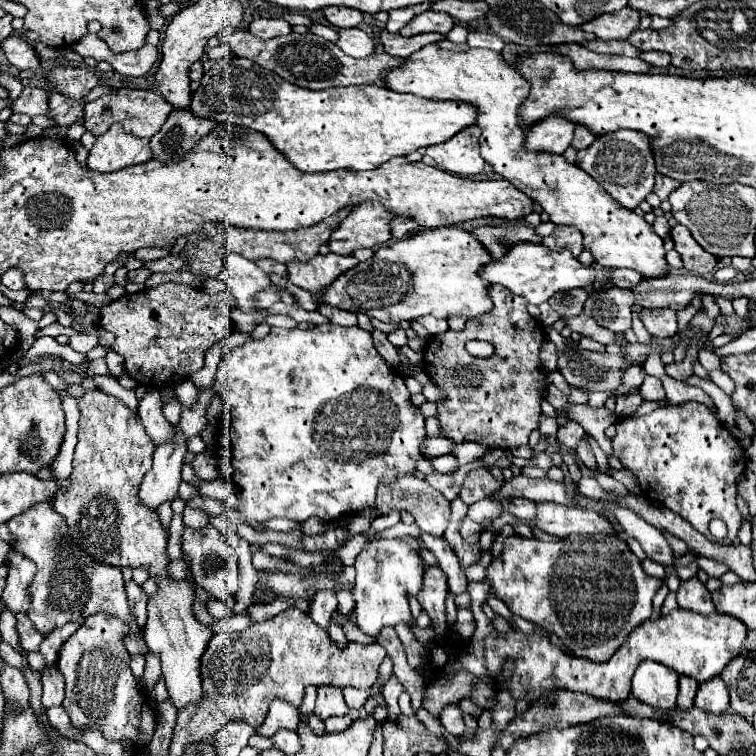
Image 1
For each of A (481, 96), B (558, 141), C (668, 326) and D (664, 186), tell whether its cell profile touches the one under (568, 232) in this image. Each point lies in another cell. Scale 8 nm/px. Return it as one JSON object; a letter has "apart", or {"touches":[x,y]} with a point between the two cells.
{"A":{"touches":[577,229]},"B":"apart","C":"apart","D":"apart"}

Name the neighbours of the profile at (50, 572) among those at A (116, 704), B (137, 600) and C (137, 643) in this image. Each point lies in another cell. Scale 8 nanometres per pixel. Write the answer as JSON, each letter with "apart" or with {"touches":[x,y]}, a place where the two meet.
{"A":{"touches":[114,616]},"B":{"touches":[131,610]},"C":{"touches":[135,635]}}

